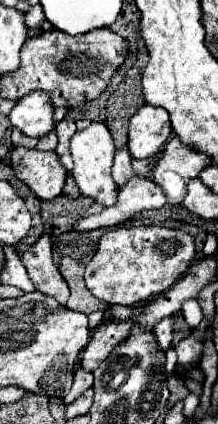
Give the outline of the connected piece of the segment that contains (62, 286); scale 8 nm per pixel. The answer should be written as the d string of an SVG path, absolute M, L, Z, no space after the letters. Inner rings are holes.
M43 233L27 251L19 253L23 265L27 267L29 279L35 283L37 291L53 295L61 305L65 305L69 297L69 287L51 257L51 237Z

